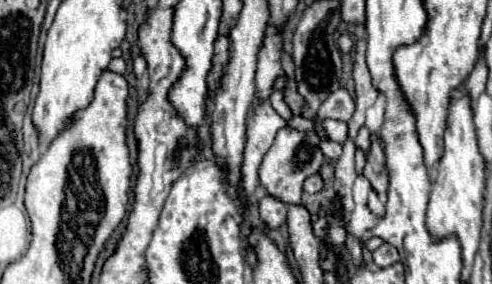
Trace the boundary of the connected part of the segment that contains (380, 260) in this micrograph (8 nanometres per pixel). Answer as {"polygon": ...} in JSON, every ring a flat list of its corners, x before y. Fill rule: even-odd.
{"polygon":[[383,243,377,251,373,251,373,261,379,267,389,267,389,265,397,263,399,259,401,259,399,257,399,251,395,247,391,247,389,243]]}

